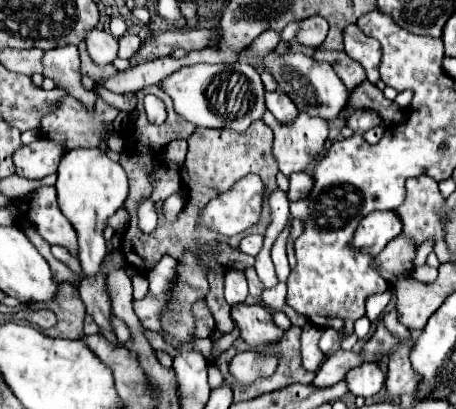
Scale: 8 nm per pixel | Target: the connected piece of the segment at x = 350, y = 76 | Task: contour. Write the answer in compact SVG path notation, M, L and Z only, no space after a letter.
M314 51L312 55L316 61L324 61L328 65L332 65L332 69L336 71L336 75L344 81L344 85L348 87L348 91L352 91L354 87L358 87L364 79L366 73L362 67L358 67L356 61L352 61L344 51L338 53L330 53L330 51Z

